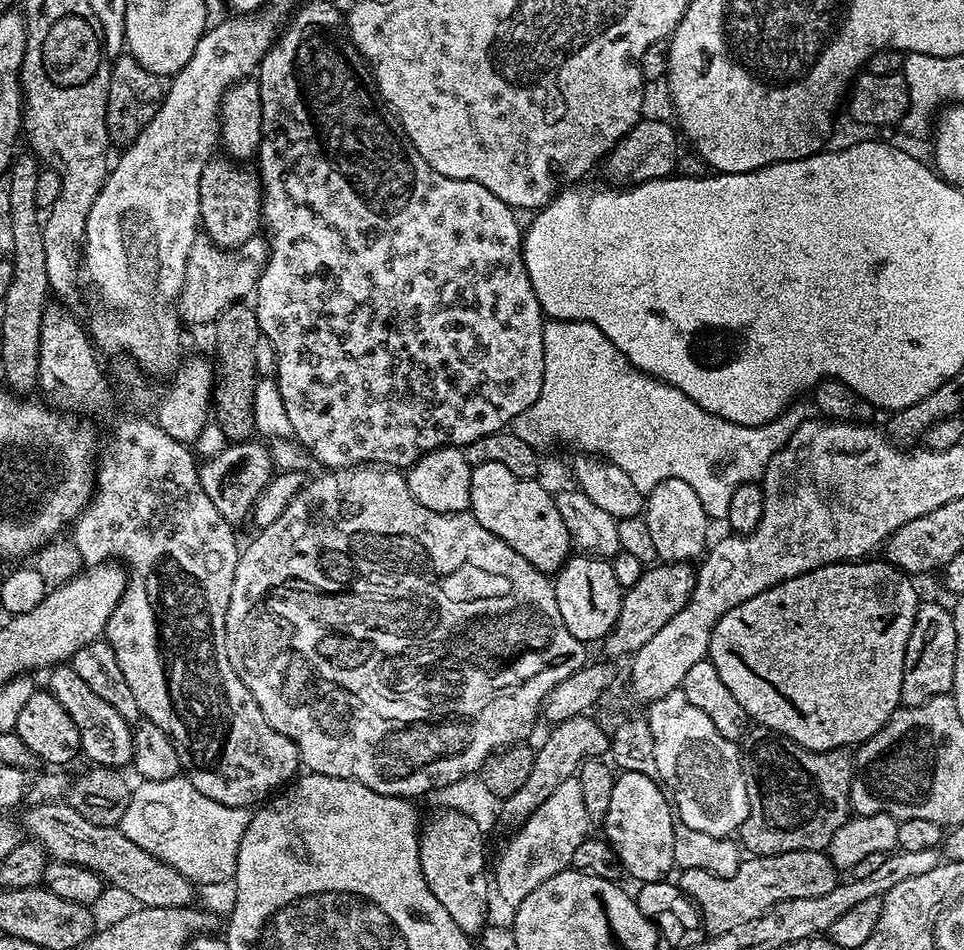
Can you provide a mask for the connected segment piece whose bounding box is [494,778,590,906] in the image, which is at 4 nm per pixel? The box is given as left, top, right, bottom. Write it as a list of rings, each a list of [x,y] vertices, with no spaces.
[[[573,778],[562,782],[534,814],[530,814],[524,824],[515,829],[512,841],[504,848],[500,861],[494,868],[494,892],[501,896],[509,906],[515,906],[530,894],[530,890],[538,890],[546,878],[554,878],[554,874],[565,871],[574,858],[574,850],[589,835],[590,821],[586,802],[582,802],[582,786],[579,779]]]

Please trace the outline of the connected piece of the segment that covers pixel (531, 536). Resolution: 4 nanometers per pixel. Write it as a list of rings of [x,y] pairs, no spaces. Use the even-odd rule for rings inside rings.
[[[482,462],[472,468],[469,509],[483,528],[518,550],[539,572],[555,574],[570,559],[572,540],[562,514],[558,514],[555,495],[540,483],[539,479],[523,480],[510,474],[502,462]]]

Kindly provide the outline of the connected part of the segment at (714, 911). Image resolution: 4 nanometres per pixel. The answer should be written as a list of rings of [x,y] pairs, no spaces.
[[[798,850],[773,856],[749,855],[738,866],[738,874],[734,874],[730,878],[718,878],[706,870],[683,870],[679,875],[679,888],[696,905],[703,927],[712,934],[734,930],[738,926],[742,926],[742,922],[750,922],[754,918],[766,914],[778,902],[786,902],[790,898],[818,898],[822,894],[830,894],[830,890],[834,890],[838,883],[838,877],[836,877],[838,869],[832,865],[832,860],[824,850],[819,852]]]

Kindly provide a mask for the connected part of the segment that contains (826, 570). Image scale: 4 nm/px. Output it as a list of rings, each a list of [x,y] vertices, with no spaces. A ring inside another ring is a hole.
[[[861,558],[855,562],[841,562],[838,564],[824,564],[809,572],[803,572],[789,580],[783,580],[770,590],[734,606],[726,614],[722,614],[720,621],[714,626],[710,634],[710,646],[706,659],[718,670],[722,682],[738,698],[742,710],[746,710],[749,721],[755,722],[761,728],[769,728],[779,732],[781,736],[790,738],[794,743],[812,752],[831,752],[844,750],[851,746],[859,746],[879,730],[884,723],[901,707],[902,674],[906,662],[906,646],[910,642],[910,634],[914,630],[916,610],[920,607],[921,597],[916,597],[916,588],[912,585],[913,577],[907,572],[900,571],[894,564],[877,558]]]

